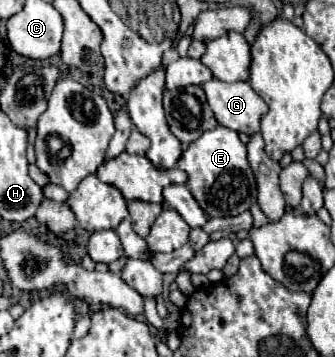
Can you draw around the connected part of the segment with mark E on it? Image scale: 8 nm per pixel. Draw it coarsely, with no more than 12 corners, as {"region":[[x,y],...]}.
{"region":[[217,125],[177,167],[209,217],[257,201],[247,147]]}

